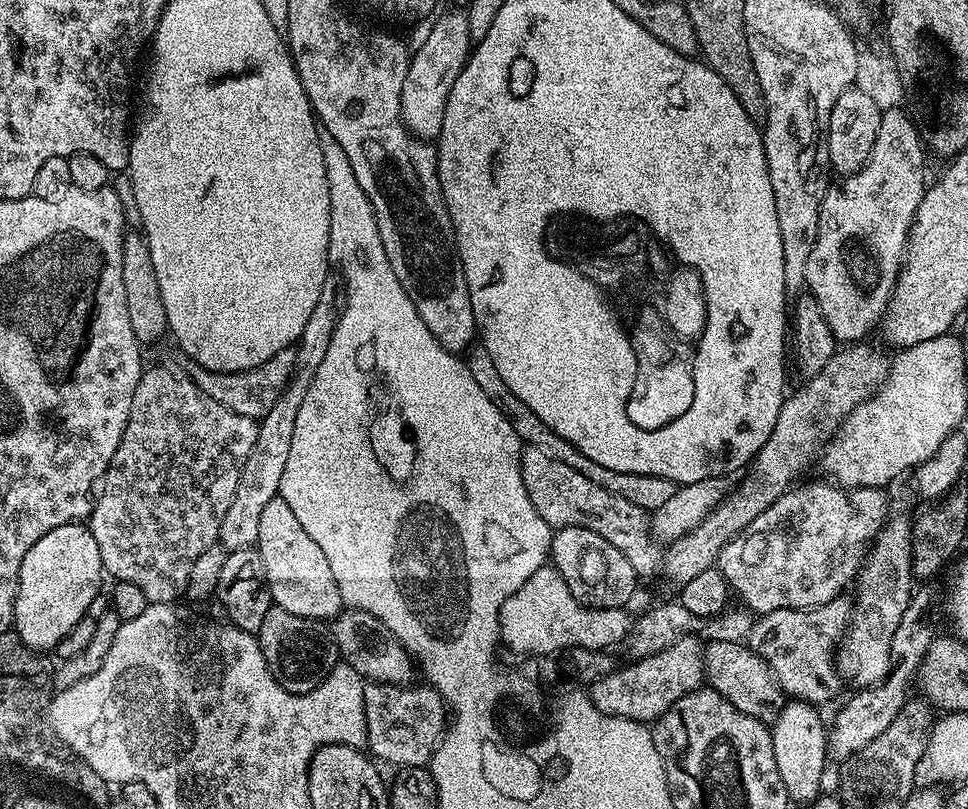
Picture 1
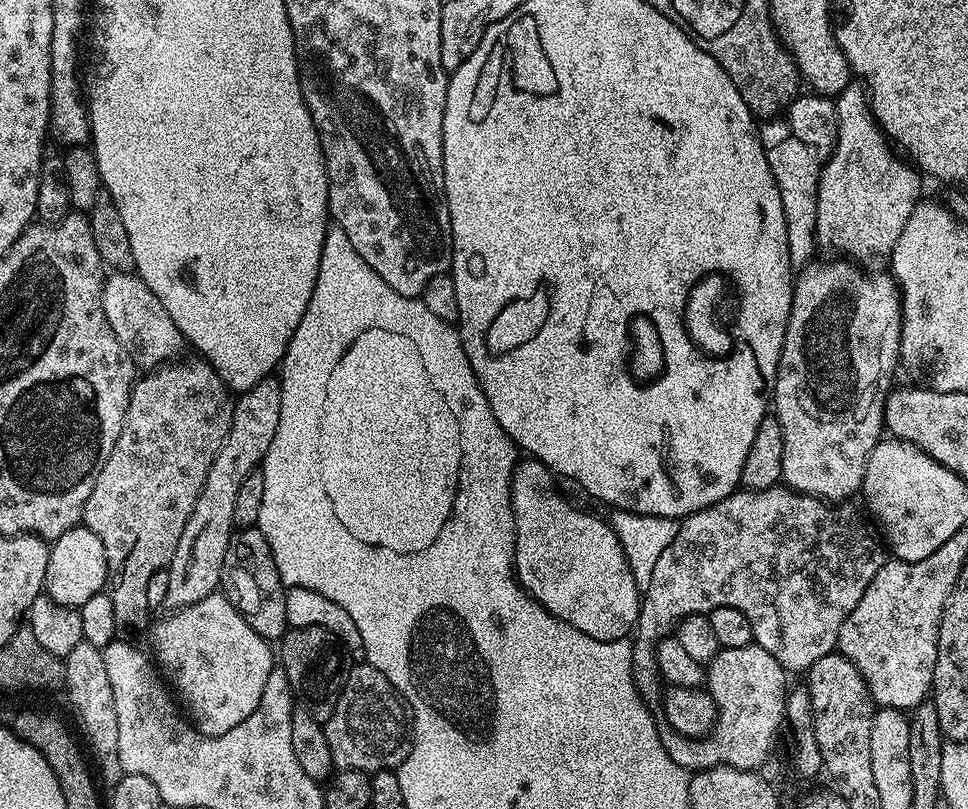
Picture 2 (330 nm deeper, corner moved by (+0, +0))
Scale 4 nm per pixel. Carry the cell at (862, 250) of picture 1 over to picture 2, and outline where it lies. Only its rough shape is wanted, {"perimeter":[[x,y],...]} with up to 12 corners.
{"perimeter":[[811,262],[770,388],[781,481],[864,487],[901,363],[900,289]]}

